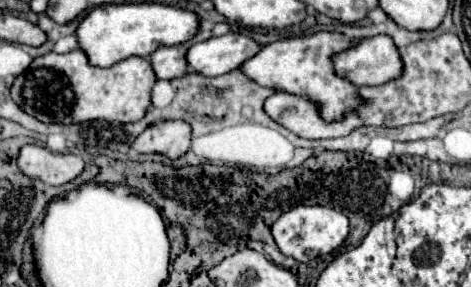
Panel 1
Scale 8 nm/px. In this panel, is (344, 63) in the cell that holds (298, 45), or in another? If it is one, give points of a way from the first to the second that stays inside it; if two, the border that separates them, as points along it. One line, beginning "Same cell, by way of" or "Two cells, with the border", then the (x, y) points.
Two cells, with the border (357, 41), (357, 45), (354, 48), (337, 54), (333, 58), (333, 62), (339, 76), (348, 78), (359, 87)

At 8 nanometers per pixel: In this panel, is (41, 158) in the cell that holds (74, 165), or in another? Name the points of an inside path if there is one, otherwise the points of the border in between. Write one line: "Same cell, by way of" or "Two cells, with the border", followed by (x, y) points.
Same cell, by way of (58, 163)

